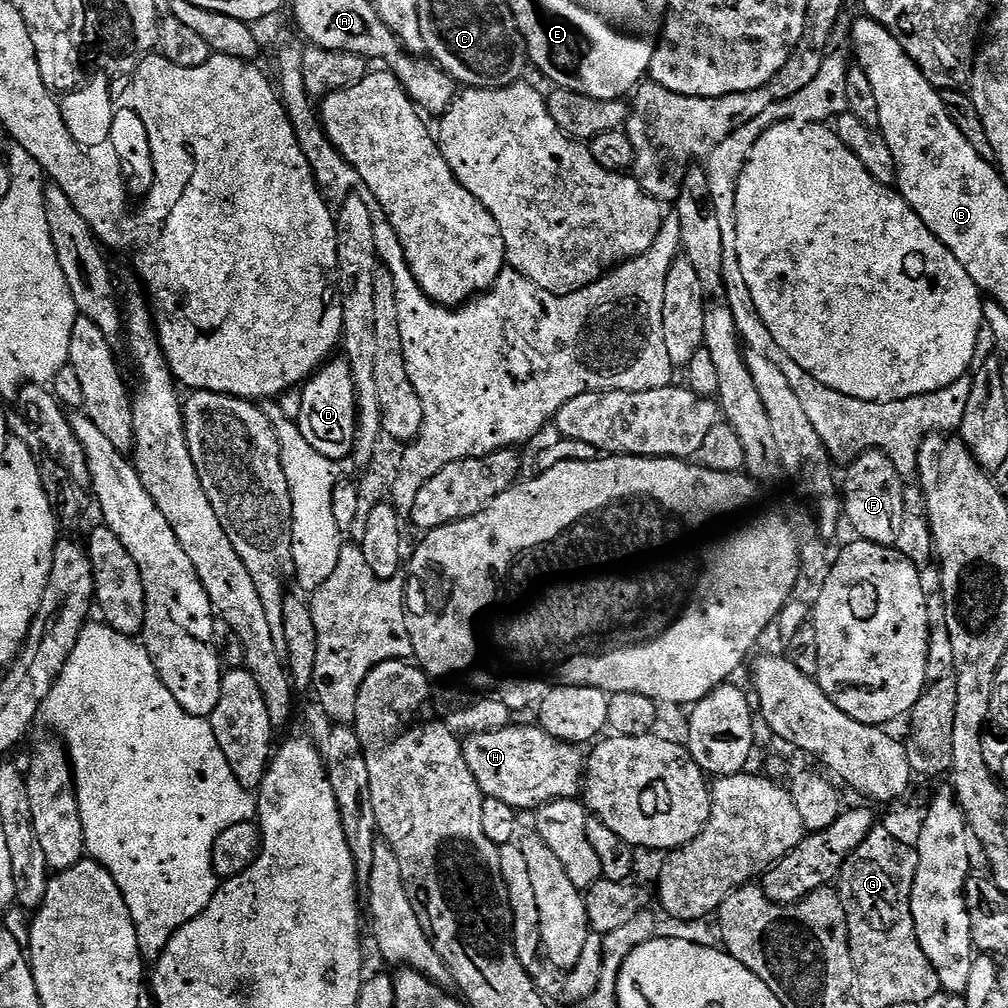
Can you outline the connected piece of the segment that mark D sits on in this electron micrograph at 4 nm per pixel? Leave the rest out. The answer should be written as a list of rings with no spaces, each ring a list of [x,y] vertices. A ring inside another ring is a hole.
[[[329,359],[320,365],[307,380],[303,381],[300,392],[300,420],[298,427],[302,438],[310,442],[318,454],[327,460],[339,462],[343,456],[351,457],[356,442],[356,387],[347,359]]]

